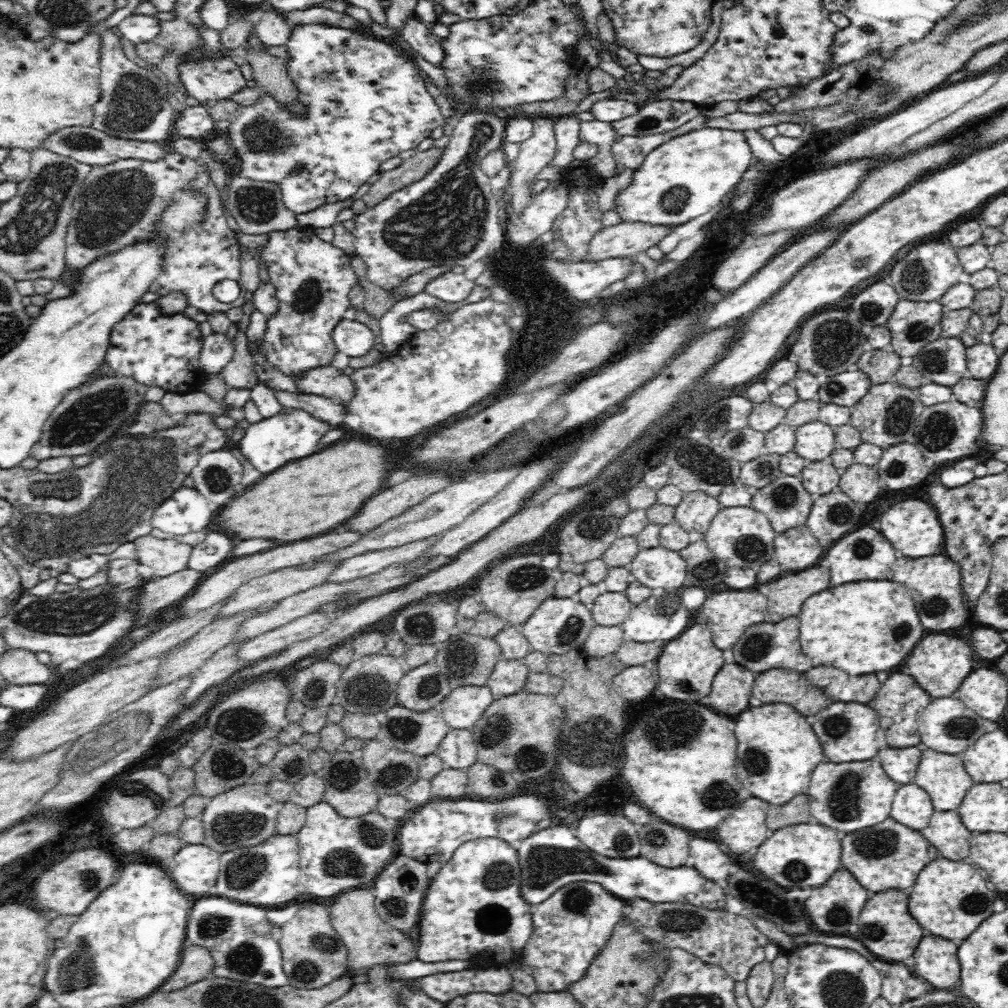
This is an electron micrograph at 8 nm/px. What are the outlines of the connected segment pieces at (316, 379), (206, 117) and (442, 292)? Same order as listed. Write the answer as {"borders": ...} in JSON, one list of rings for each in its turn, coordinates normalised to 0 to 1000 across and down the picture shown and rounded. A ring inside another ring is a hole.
{"borders":[[[[331,362],[312,365],[309,369],[294,375],[292,378],[296,380],[300,389],[332,396],[340,401],[347,399],[353,391],[351,376]]],[[[205,103],[185,106],[174,119],[174,131],[179,136],[199,139],[212,131],[214,122],[208,114]]],[[[448,268],[427,278],[422,289],[440,300],[454,301],[462,298],[470,286],[470,279],[462,276],[459,268]]]]}

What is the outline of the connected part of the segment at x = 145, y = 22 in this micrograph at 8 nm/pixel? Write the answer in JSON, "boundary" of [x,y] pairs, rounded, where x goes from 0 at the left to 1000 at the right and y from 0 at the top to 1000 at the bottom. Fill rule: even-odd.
{"boundary":[[[132,13],[127,18],[123,18],[116,28],[123,39],[135,46],[154,40],[159,35],[159,30],[161,30],[159,25],[160,21],[153,18],[153,16]]]}

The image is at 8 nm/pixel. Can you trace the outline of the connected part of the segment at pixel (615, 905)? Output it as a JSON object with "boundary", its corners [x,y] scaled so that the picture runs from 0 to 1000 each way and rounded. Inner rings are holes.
{"boundary":[[[572,873],[553,881],[534,897],[527,898],[527,904],[530,912],[529,927],[516,949],[520,951],[520,957],[529,967],[536,984],[558,984],[562,983],[565,976],[578,972],[583,960],[586,960],[594,950],[595,944],[606,933],[611,917],[615,916],[617,909],[620,909],[624,903],[621,903],[619,893],[603,885],[596,877]]]}

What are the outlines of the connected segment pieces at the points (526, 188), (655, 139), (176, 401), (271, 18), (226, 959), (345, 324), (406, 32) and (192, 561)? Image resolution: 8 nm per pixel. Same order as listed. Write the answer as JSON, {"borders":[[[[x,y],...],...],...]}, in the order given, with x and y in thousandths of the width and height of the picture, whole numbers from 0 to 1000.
{"borders":[[[[546,118],[529,119],[529,132],[524,139],[520,139],[515,143],[515,153],[512,155],[507,169],[506,186],[504,188],[508,194],[508,208],[512,212],[518,212],[528,194],[532,194],[532,173],[536,173],[536,169],[544,165],[550,155],[552,155],[552,138],[550,137],[550,121]]],[[[663,130],[657,133],[652,131],[637,135],[615,134],[615,137],[609,140],[606,145],[610,160],[619,163],[621,167],[632,168],[641,152],[665,139],[662,133]]],[[[199,387],[184,390],[164,388],[158,400],[169,412],[183,413],[192,408],[202,408],[214,412],[226,409],[224,402],[222,403],[220,398],[214,399],[214,397]]],[[[262,12],[258,22],[251,28],[250,37],[261,47],[276,48],[284,45],[289,26],[272,12]]],[[[200,891],[191,895],[187,915],[187,931],[203,938],[215,953],[212,968],[278,980],[287,976],[282,963],[281,945],[277,940],[276,924],[270,922],[264,903],[240,899],[222,891]]],[[[340,315],[331,325],[329,335],[335,349],[347,355],[363,353],[373,344],[373,332],[366,324],[352,316]]],[[[411,17],[401,25],[398,33],[399,38],[407,44],[415,56],[419,56],[423,62],[430,63],[433,67],[438,68],[441,51],[436,38],[431,36],[427,30],[428,25],[421,24]]],[[[214,524],[206,526],[204,535],[197,541],[192,541],[188,554],[187,563],[204,566],[216,562],[220,556],[224,556],[234,542],[234,536],[221,526]]]]}

